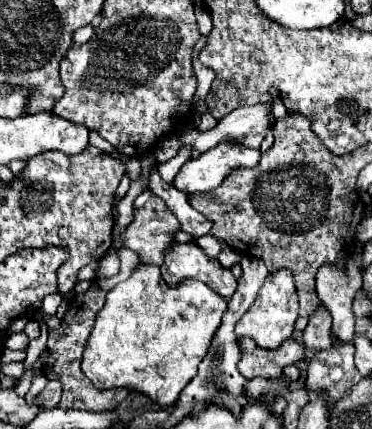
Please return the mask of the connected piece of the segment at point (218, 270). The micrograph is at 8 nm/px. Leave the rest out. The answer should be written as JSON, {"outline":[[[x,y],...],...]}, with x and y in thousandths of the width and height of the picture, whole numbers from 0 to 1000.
{"outline":[[[524,562],[454,571],[444,613],[433,618],[433,636],[460,669],[513,646],[556,660],[605,697],[616,697],[637,669],[637,650],[626,646],[626,636],[605,627],[583,604],[551,594],[551,585]]]}

